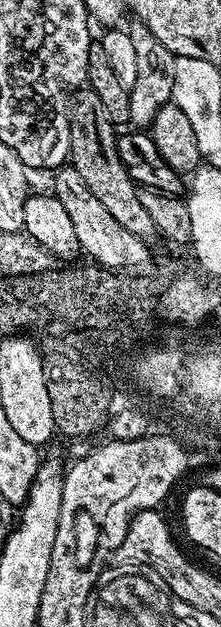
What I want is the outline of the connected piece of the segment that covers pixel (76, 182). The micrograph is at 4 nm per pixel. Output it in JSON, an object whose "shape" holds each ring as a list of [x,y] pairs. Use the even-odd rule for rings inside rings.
{"shape":[[[62,166],[56,169],[55,176],[57,181],[54,182],[52,191],[63,202],[67,209],[67,215],[75,225],[75,238],[77,239],[78,249],[86,252],[88,259],[92,263],[98,264],[105,270],[118,270],[125,267],[138,267],[149,256],[149,248],[144,239],[124,226],[119,226],[115,222],[115,217],[87,190],[87,186],[77,176],[77,172],[71,166]]]}

